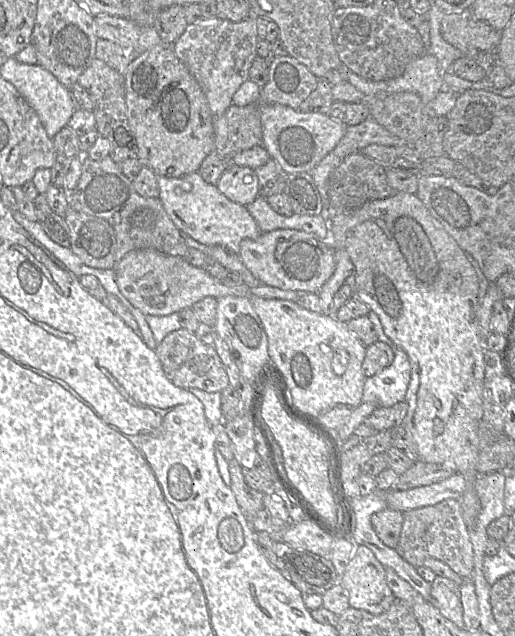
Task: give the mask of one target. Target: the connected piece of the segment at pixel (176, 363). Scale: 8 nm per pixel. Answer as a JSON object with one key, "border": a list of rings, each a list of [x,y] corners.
{"border":[[[180,328],[167,334],[157,345],[155,352],[168,380],[183,389],[197,388],[207,392],[221,392],[229,386],[229,379],[213,345],[199,340],[193,332]]]}

